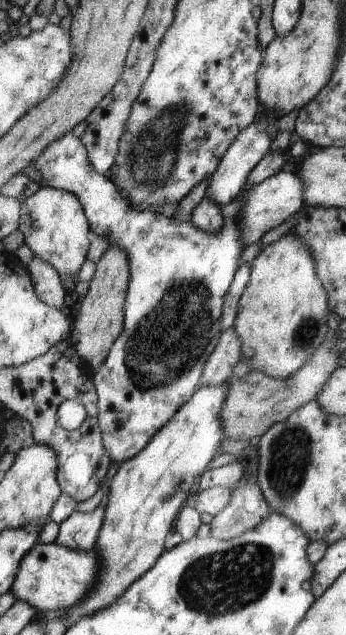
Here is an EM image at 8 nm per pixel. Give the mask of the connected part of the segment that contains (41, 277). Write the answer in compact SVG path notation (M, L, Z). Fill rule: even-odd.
M33 257L27 266L34 279L34 293L38 295L40 301L46 303L48 307L62 309L67 291L62 285L58 271L38 257Z

